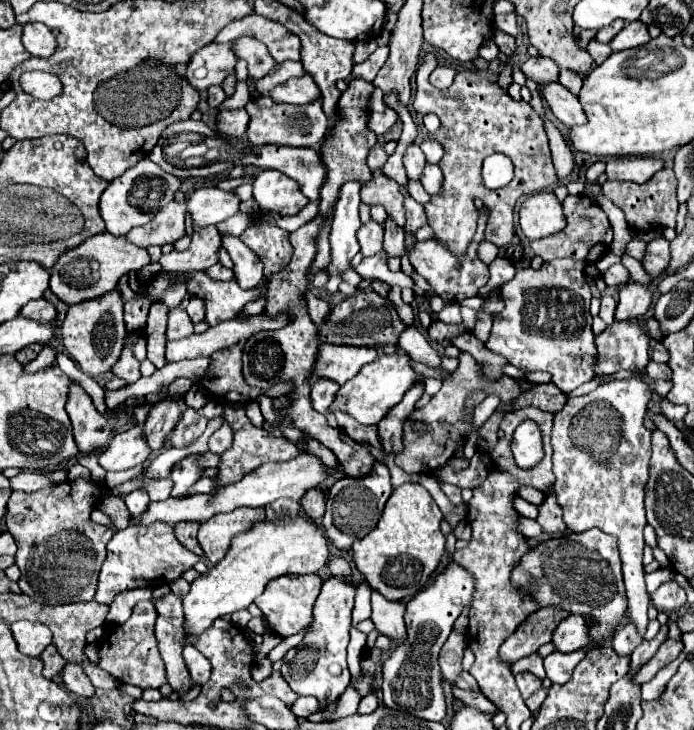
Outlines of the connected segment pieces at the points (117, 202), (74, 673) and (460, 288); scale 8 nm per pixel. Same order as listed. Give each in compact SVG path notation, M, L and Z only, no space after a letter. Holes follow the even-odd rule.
M144 157L138 165L128 169L122 177L110 181L100 197L100 215L106 223L106 229L116 235L126 235L132 227L148 223L160 207L168 205L174 199L174 193L180 189L180 179L160 169L148 157ZM122 229L122 231L116 231Z
M68 665L62 673L62 681L64 681L64 687L80 699L90 699L96 691L94 685L90 683L90 679L80 669L80 665Z
M480 211L478 217L477 230L470 243L470 249L466 251L466 257L456 257L450 255L450 261L444 259L444 253L450 253L448 249L444 249L444 245L440 245L436 239L428 239L428 241L416 241L414 247L408 249L408 259L410 265L414 267L414 271L418 275L422 275L430 287L446 301L454 301L454 299L466 299L470 295L476 295L480 287L486 285L486 265L478 259L477 249L478 244L484 239L484 231L486 228L487 217L484 211Z

